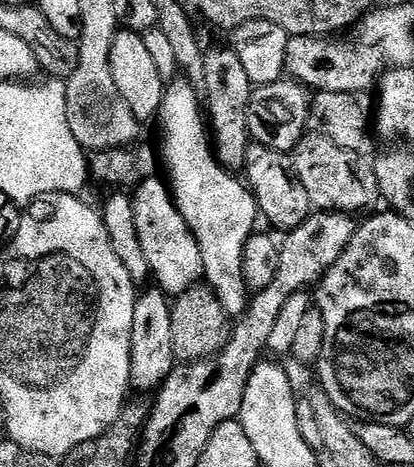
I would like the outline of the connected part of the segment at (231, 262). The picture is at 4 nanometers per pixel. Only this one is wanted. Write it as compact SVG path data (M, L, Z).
M171 82L165 88L156 116L156 123L162 126L160 159L164 171L170 174L168 186L174 196L174 204L200 245L205 282L216 293L227 316L238 317L245 311L248 302L242 258L246 243L255 234L254 222L260 219L258 203L249 186L219 163L200 108L199 92L197 95L194 92L197 90L189 82L178 82Z

